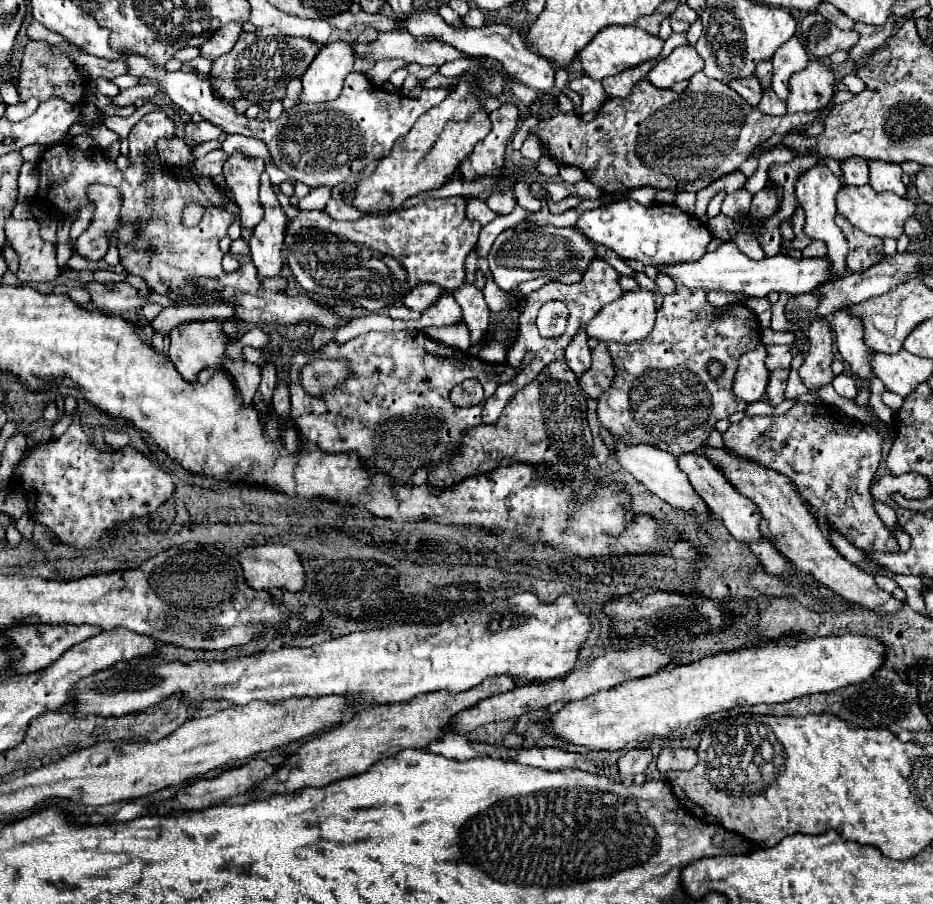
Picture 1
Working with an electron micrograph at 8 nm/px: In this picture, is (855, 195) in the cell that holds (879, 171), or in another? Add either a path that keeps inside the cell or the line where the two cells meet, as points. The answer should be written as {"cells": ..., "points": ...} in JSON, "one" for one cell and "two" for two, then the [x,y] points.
{"cells":"two","points":[[869,183],[870,186],[872,186],[872,188],[876,190],[876,192],[891,192],[897,194],[898,196],[907,197]]}

